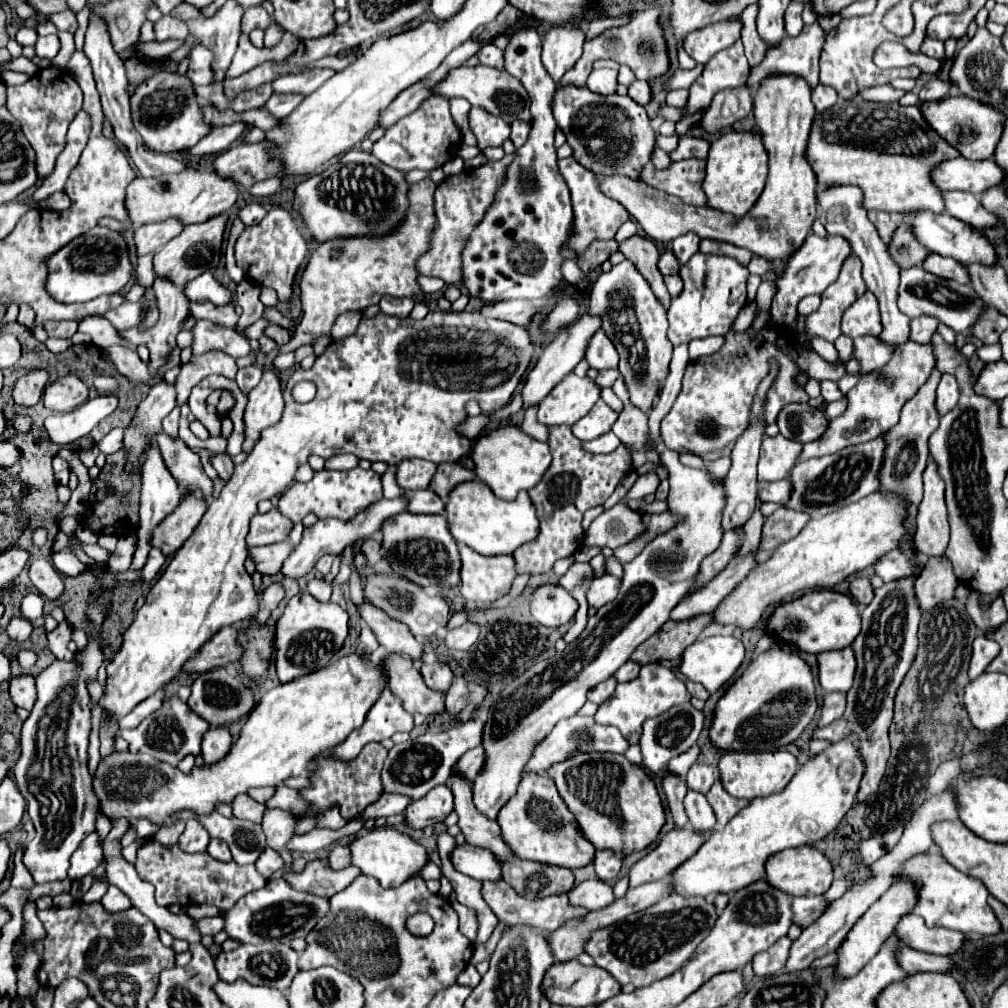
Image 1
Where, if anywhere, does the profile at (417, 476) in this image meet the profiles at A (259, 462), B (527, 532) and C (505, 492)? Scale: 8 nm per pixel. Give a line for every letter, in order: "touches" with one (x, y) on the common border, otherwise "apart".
A: touches (417, 458)
B: apart
C: apart

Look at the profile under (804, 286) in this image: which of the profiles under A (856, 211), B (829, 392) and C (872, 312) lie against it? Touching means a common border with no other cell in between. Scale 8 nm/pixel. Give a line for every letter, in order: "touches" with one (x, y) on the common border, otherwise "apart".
A: touches (844, 239)
B: apart
C: apart

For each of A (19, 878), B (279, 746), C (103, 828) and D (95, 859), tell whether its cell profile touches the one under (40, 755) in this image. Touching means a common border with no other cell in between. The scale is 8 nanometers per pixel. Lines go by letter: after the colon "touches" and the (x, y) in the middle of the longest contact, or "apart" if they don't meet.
A: touches (28, 870)
B: touches (94, 792)
C: touches (95, 817)
D: touches (76, 849)

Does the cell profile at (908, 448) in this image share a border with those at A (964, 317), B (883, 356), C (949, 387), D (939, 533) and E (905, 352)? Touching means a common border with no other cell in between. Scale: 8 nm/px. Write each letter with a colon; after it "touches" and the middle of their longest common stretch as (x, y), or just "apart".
A: apart
B: apart
C: touches (935, 395)
D: touches (922, 482)
E: touches (909, 399)

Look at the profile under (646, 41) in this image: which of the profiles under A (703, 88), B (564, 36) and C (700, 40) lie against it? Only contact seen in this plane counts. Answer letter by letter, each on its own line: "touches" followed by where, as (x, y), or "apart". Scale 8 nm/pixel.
A: apart
B: touches (575, 63)
C: apart

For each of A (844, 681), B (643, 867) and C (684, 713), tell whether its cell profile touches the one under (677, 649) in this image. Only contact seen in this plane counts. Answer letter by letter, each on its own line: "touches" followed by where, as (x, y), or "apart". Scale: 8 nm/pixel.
A: apart
B: apart
C: apart

